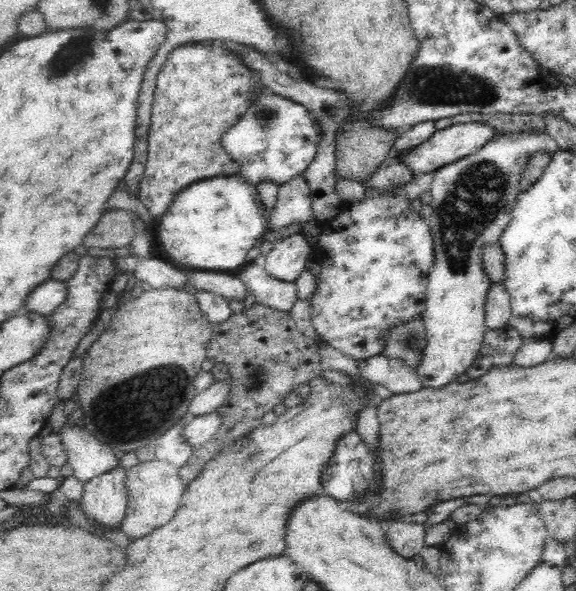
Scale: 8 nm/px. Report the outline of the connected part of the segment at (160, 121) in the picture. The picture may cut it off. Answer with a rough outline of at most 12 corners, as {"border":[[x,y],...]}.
{"border":[[225,42],[178,46],[156,79],[138,198],[235,175],[223,133],[258,76]]}

